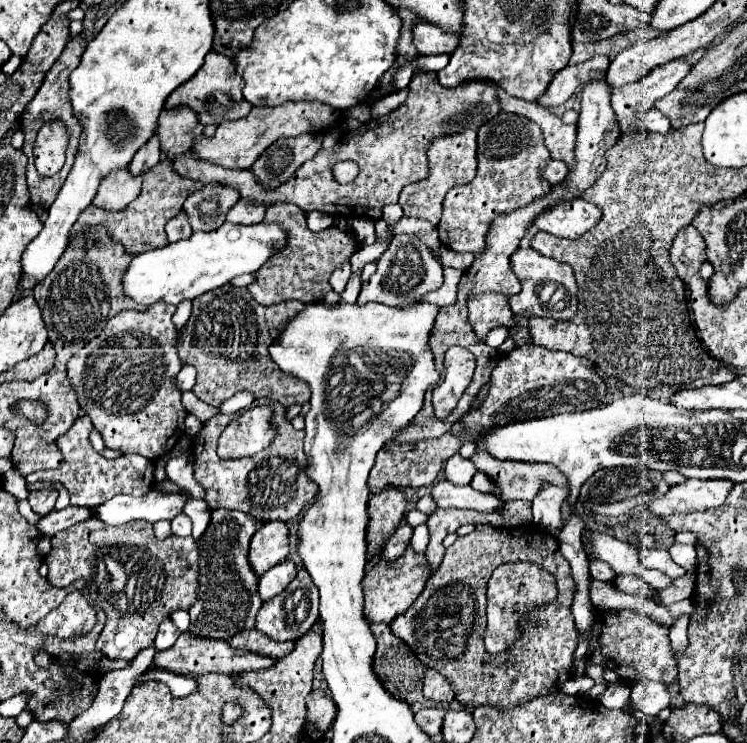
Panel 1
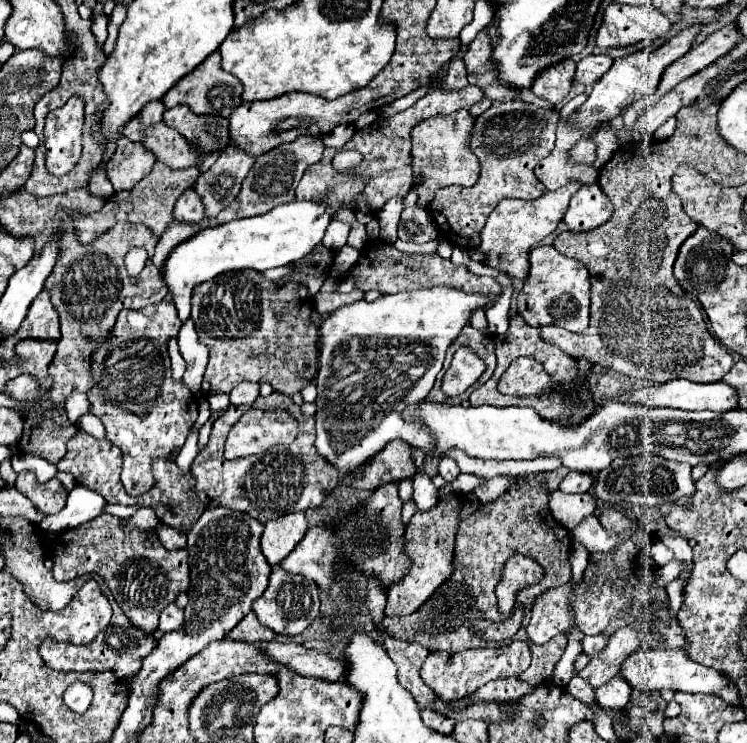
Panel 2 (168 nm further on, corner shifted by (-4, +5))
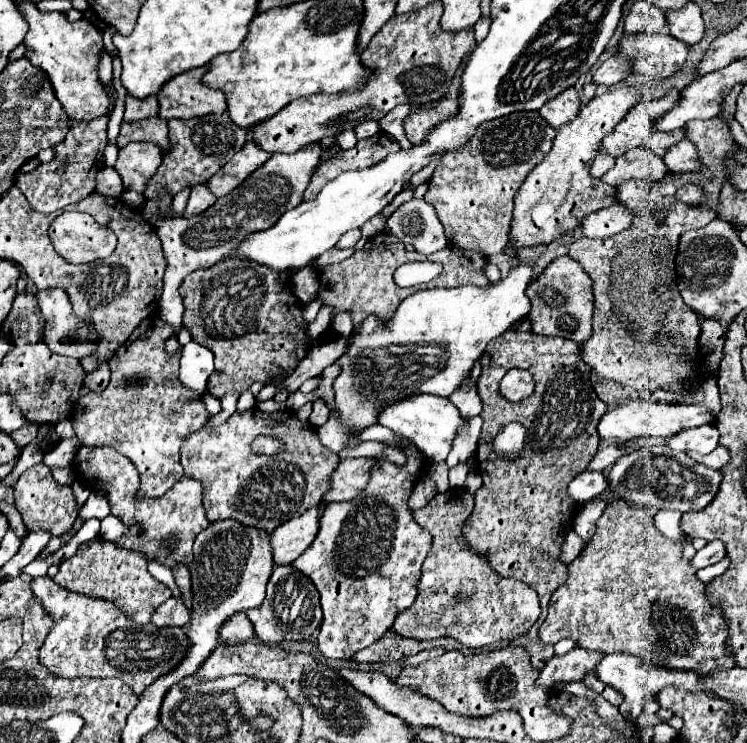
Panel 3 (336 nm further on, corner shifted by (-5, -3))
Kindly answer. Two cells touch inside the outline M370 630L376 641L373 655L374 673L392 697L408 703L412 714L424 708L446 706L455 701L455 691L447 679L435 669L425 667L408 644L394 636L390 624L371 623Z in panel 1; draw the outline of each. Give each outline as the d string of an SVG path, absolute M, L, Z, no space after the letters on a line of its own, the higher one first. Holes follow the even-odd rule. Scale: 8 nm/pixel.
M371 623L370 630L376 641L373 670L378 679L381 680L381 683L383 683L383 686L388 690L388 693L392 697L408 703L412 714L418 713L424 708L440 707L439 702L426 699L423 695L423 677L425 677L427 667L419 661L407 643L394 636L390 624Z
M427 668L423 677L423 695L426 699L439 702L440 706L446 706L455 701L455 691L445 677Z

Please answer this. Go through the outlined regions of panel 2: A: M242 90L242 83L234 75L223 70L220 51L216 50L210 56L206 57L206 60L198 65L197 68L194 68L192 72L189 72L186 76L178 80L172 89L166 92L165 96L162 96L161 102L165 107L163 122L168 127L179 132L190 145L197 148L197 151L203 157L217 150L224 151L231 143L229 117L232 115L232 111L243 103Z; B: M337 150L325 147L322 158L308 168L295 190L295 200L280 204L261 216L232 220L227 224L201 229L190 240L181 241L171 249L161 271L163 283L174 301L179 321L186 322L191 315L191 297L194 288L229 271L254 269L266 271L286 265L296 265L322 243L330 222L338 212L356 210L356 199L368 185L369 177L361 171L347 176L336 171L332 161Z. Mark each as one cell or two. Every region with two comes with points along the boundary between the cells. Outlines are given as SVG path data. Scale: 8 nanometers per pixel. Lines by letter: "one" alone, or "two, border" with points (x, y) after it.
A: two, border (165, 109), (185, 104), (196, 114), (215, 113), (228, 118)
B: two, border (346, 175), (341, 180), (337, 180), (316, 199), (295, 199)

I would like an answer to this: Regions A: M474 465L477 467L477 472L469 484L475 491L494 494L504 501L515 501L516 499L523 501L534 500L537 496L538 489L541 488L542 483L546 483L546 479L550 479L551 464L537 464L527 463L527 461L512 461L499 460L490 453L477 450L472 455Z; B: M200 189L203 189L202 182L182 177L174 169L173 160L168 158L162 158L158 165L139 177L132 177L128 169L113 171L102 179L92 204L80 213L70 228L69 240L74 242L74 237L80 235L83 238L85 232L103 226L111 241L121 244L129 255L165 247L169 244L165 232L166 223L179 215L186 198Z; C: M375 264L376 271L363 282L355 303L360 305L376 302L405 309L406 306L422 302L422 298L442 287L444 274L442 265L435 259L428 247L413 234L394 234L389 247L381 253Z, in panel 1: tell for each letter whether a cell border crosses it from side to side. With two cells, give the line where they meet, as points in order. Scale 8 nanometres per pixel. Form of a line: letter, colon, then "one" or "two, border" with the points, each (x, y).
A: two, border (477, 470), (481, 470), (496, 484), (496, 490), (492, 493)
B: two, border (141, 176), (142, 182), (139, 193), (121, 210), (106, 210), (91, 205)
C: one

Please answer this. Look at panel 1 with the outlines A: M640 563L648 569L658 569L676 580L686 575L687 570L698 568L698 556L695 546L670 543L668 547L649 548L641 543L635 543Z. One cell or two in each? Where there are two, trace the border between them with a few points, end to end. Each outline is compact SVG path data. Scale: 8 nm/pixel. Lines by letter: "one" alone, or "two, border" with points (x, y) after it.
A: two, border (668, 547), (671, 558), (686, 570)

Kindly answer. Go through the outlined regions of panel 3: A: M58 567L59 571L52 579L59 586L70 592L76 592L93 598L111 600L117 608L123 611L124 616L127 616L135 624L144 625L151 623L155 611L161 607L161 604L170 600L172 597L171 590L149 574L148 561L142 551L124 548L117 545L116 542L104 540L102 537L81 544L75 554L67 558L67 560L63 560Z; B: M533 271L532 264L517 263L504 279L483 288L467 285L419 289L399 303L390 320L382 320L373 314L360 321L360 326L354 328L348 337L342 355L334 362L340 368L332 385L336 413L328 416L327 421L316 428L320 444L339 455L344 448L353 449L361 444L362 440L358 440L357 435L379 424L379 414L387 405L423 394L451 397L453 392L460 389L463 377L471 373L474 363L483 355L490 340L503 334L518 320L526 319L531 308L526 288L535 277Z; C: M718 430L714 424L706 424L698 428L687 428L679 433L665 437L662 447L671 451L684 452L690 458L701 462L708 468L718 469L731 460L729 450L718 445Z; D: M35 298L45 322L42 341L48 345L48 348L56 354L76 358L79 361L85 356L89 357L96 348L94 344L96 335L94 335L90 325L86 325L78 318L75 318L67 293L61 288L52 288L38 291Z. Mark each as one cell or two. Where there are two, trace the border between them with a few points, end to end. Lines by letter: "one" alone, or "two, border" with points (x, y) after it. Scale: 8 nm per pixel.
A: one
B: one
C: two, border (717, 444), (706, 455), (701, 455), (696, 451), (691, 451), (688, 454)
D: one

